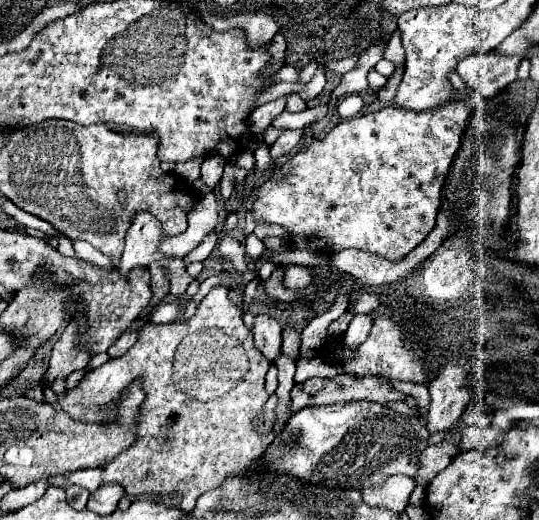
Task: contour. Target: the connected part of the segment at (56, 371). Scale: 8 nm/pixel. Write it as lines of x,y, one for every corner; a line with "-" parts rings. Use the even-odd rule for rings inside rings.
69,322
63,336
53,346
49,370
45,374
45,384
47,386
53,386
55,378
65,380
71,372
83,370
87,366
89,354
85,350
81,350
79,346
75,346
77,344
77,334
75,332
77,332
77,326
73,326
73,322

